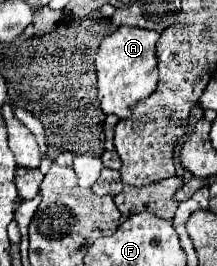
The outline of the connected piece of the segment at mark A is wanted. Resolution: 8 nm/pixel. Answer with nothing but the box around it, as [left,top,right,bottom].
[95,26,159,118]

